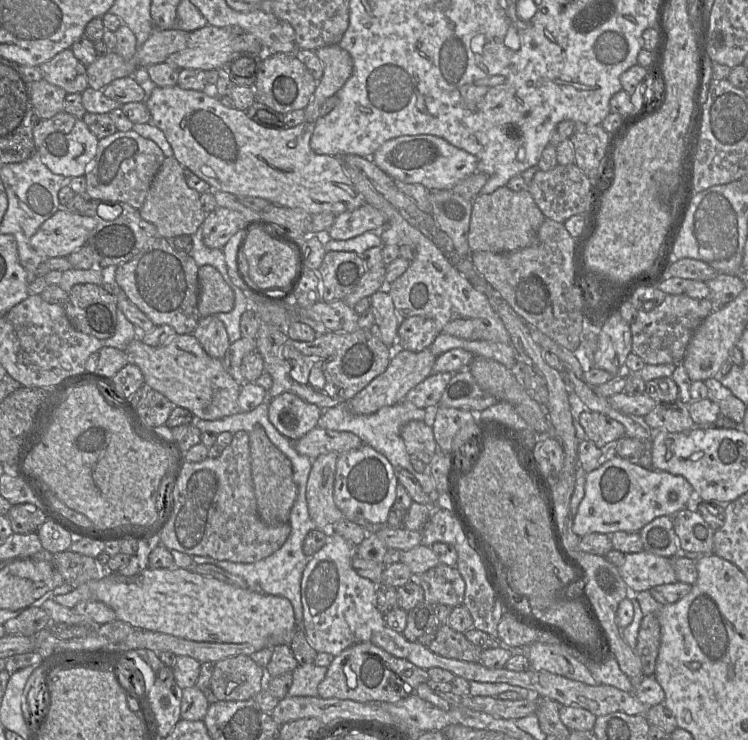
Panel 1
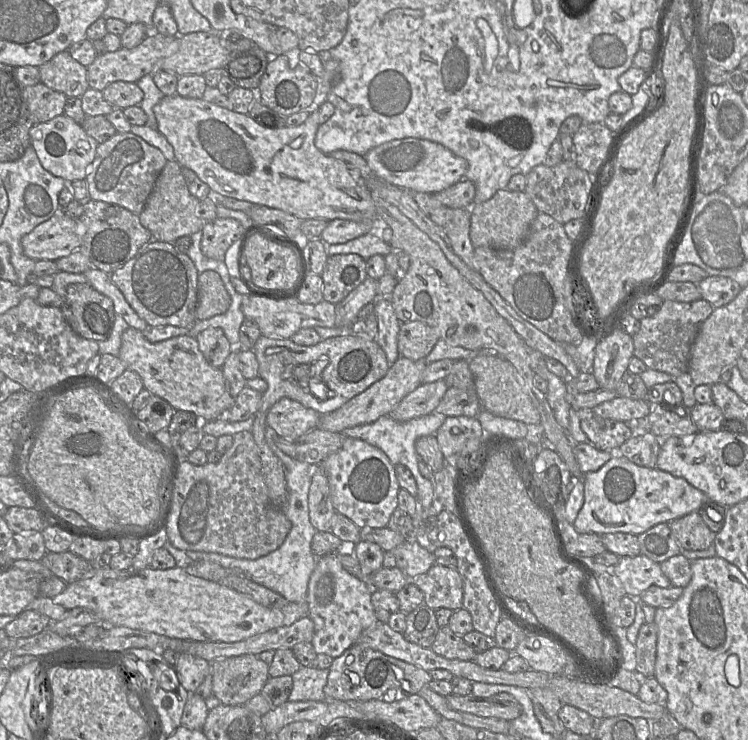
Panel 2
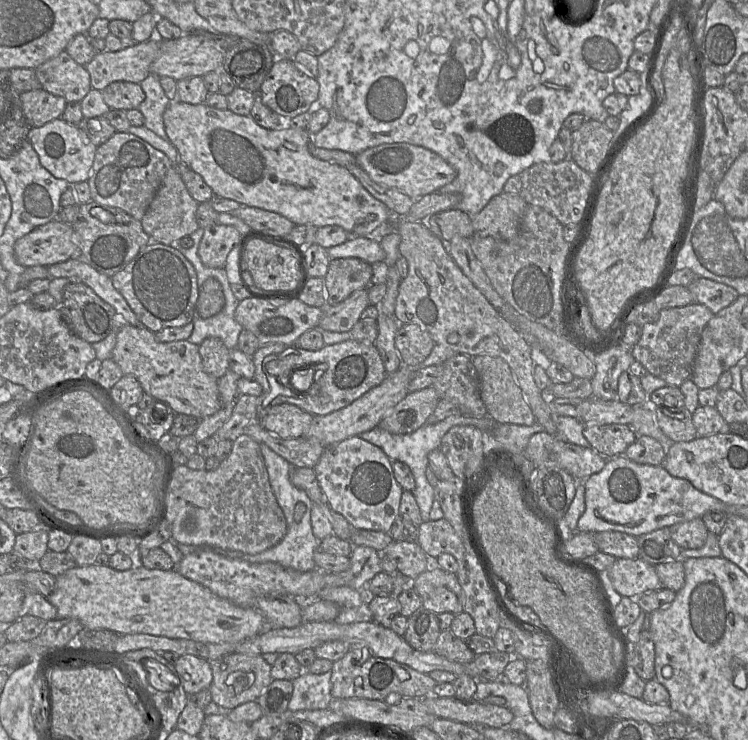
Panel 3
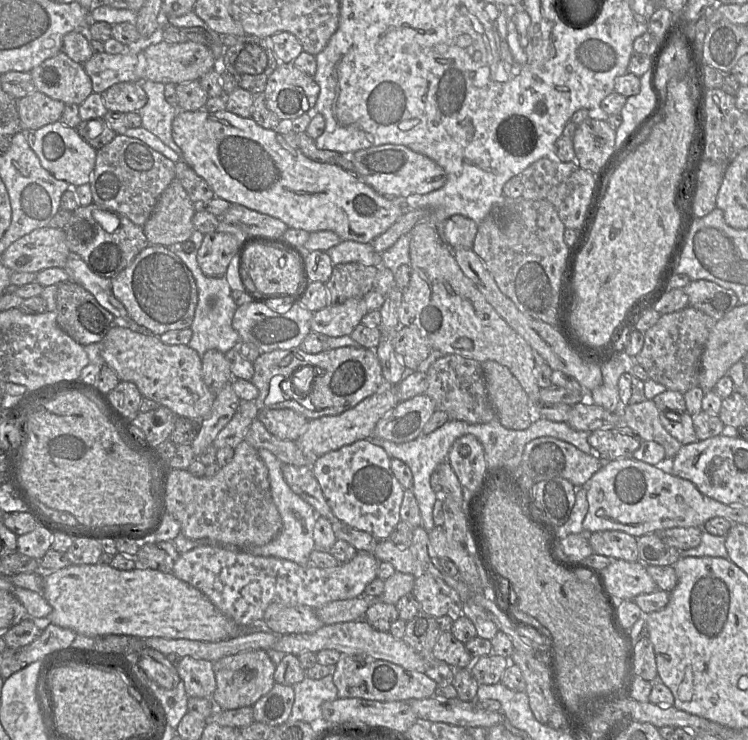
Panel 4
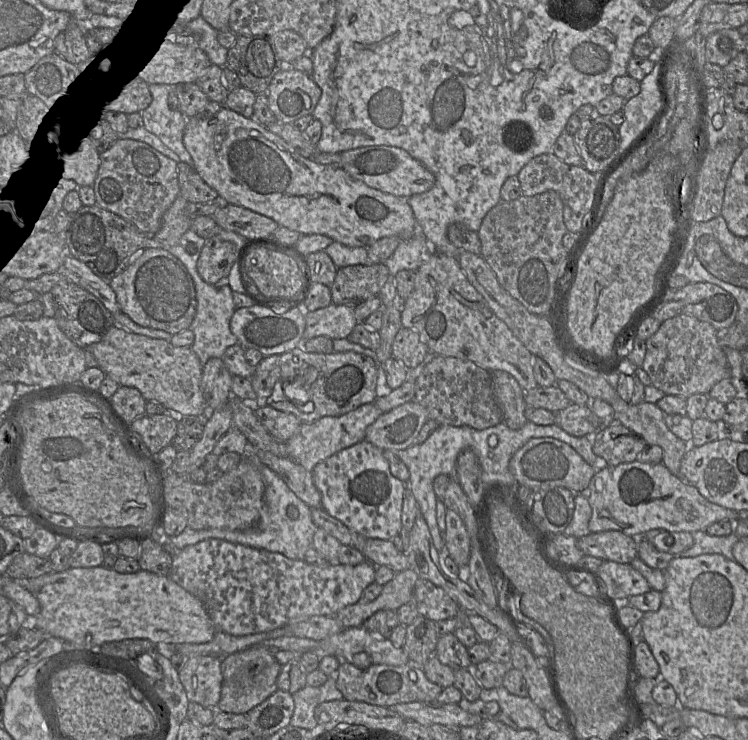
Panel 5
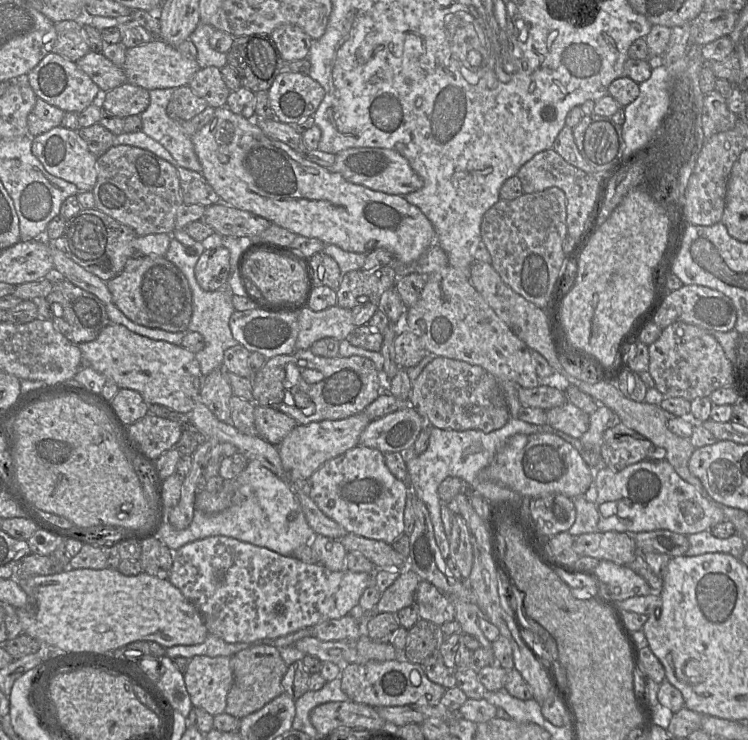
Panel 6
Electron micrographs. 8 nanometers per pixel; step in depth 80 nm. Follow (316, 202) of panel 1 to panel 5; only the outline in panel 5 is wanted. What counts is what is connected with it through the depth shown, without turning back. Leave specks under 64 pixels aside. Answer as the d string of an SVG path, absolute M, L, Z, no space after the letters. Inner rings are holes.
M224 105L215 115L210 118L201 119L197 117L189 117L187 119L183 134L183 143L192 158L192 165L194 169L197 171L203 181L214 189L221 198L225 199L229 204L241 206L252 210L253 212L267 216L277 222L279 226L297 231L302 235L322 234L330 237L335 242L342 243L349 247L368 248L375 241L384 237L396 236L400 239L409 239L416 233L417 222L414 217L413 210L407 202L408 198L397 197L392 194L371 188L364 182L351 177L343 168L318 164L311 159L303 157L285 140L269 131L253 117L246 118L241 114L225 107Z

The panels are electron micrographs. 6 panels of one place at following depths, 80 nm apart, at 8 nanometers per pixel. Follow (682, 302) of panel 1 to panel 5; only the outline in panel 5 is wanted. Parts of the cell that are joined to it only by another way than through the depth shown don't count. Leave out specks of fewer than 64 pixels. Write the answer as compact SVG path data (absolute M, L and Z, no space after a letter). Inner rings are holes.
M681 313L667 319L645 343L646 354L641 367L652 385L665 395L689 397L693 394L709 394L716 383L731 379L726 354L718 341L718 331L694 316Z

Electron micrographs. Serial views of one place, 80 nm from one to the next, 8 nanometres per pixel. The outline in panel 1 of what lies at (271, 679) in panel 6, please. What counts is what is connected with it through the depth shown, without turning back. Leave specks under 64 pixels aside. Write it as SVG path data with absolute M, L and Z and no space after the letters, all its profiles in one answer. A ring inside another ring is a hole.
M238 655L214 663L210 688L218 701L245 701L265 688L265 679L266 668L260 667L248 655Z

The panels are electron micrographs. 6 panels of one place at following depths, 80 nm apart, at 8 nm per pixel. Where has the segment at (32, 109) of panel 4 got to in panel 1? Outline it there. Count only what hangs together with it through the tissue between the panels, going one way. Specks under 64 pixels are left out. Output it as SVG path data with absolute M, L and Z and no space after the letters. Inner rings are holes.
M41 79L30 83L30 98L34 110L41 120L47 120L64 111L66 92Z

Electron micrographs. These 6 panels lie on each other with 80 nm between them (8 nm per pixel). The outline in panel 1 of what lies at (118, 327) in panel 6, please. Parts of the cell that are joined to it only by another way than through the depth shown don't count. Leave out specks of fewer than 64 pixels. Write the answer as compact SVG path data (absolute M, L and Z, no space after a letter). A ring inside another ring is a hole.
M176 334L159 347L151 347L140 338L135 338L128 344L125 352L129 363L141 370L145 386L164 395L174 406L185 408L203 420L217 420L240 412L238 396L241 386L225 370L222 360L209 356L193 334Z

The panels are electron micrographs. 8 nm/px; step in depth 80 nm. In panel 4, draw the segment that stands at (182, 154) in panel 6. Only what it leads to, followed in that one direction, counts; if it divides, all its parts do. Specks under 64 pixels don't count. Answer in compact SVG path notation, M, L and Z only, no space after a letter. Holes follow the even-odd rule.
M143 80L140 84L147 95L146 105L137 111L142 120L141 127L156 135L181 157L181 150L172 136L172 123L179 109L166 101L163 83Z

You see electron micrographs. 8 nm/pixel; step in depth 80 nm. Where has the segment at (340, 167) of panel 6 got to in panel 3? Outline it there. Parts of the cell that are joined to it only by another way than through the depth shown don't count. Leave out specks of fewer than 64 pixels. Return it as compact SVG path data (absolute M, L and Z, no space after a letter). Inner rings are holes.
M390 143L368 148L355 155L357 164L376 183L394 188L409 197L420 199L434 193L456 178L455 169L440 155L409 143Z

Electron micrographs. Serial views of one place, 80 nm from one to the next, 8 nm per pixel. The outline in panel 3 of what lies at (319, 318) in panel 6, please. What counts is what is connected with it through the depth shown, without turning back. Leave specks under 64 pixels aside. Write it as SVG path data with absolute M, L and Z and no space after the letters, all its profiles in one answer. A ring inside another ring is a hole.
M368 288L356 290L344 301L321 308L323 313L315 328L332 332L350 331L369 305Z

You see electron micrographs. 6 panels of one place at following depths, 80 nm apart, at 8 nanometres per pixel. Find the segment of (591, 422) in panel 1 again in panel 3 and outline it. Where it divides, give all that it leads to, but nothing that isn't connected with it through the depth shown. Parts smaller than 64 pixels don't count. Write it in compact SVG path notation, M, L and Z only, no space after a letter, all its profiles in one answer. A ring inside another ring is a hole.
M626 424L584 425L583 435L591 447L604 457L623 456L627 447L639 436Z

